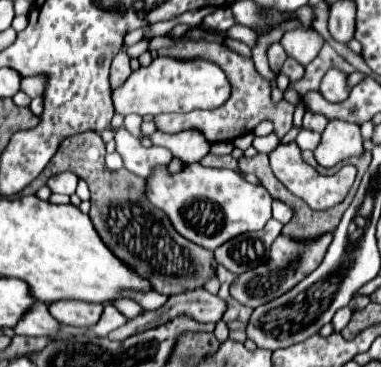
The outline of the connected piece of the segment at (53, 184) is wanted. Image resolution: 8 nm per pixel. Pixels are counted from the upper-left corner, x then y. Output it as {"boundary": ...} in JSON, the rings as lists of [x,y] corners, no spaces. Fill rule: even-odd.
{"boundary":[[[62,172],[62,174],[56,174],[56,176],[52,176],[48,180],[48,188],[52,192],[56,192],[56,194],[68,194],[68,196],[74,194],[76,184],[78,184],[78,178],[72,172]]]}

